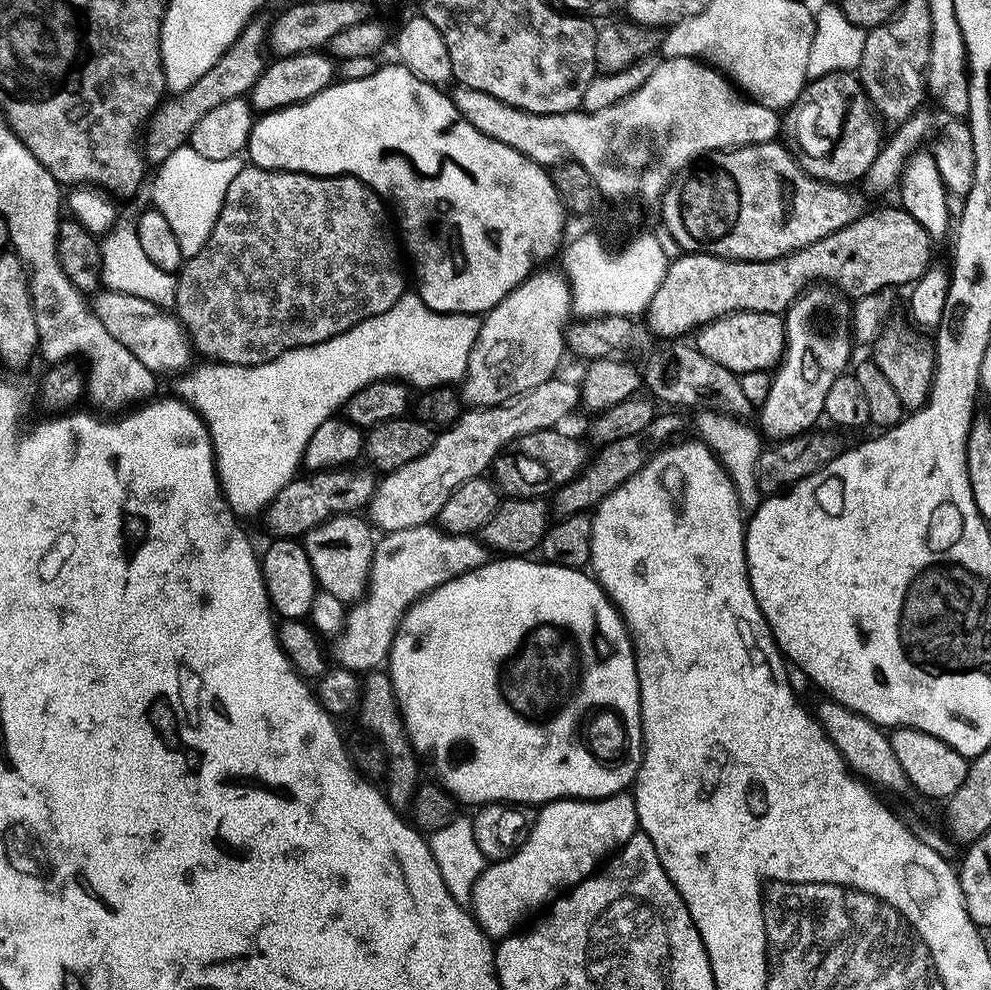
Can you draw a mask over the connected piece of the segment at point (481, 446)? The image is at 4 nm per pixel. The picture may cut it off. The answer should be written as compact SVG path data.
M560 379L547 380L533 392L511 401L507 406L465 411L459 424L453 424L439 433L436 444L428 454L419 456L379 481L370 505L371 523L377 529L380 527L384 534L431 525L450 497L466 482L481 479L512 441L519 436L555 429L556 412L581 407L581 385Z

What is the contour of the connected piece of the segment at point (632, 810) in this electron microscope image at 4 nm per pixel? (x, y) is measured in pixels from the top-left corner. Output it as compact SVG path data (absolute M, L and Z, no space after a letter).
M632 794L612 796L609 800L555 800L553 804L543 805L530 834L530 842L526 842L526 846L522 846L522 850L518 850L518 854L514 854L508 860L492 864L484 871L482 878L478 878L478 886L474 886L470 905L477 924L485 936L493 941L507 940L521 927L519 924L531 912L551 905L579 884L583 884L588 877L596 875L601 865L624 848L626 842L630 842L630 838L634 838L639 831L638 806L635 795Z

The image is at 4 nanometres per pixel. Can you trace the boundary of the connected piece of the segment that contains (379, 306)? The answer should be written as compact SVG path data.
M255 166L241 167L238 178L234 178L234 182L230 182L230 190L226 194L226 202L222 214L218 218L218 222L212 231L212 237L206 242L206 246L197 256L191 257L184 264L178 273L176 282L176 303L174 305L175 315L178 317L181 324L184 325L184 330L188 334L189 340L192 341L192 347L197 353L200 352L205 357L203 358L208 362L215 362L218 364L228 364L232 368L257 368L263 364L274 362L278 358L282 358L282 354L293 352L299 348L309 348L310 346L318 346L322 342L330 342L334 338L338 338L342 334L349 332L354 326L358 326L362 322L366 322L375 316L386 314L398 303L398 301L405 296L406 288L404 288L404 272L400 269L400 252L402 256L402 248L398 243L398 236L392 233L392 224L388 221L388 212L386 209L385 201L381 198L375 190L368 184L364 184L358 178L353 176L305 176L302 172L268 172L264 168L257 168Z

